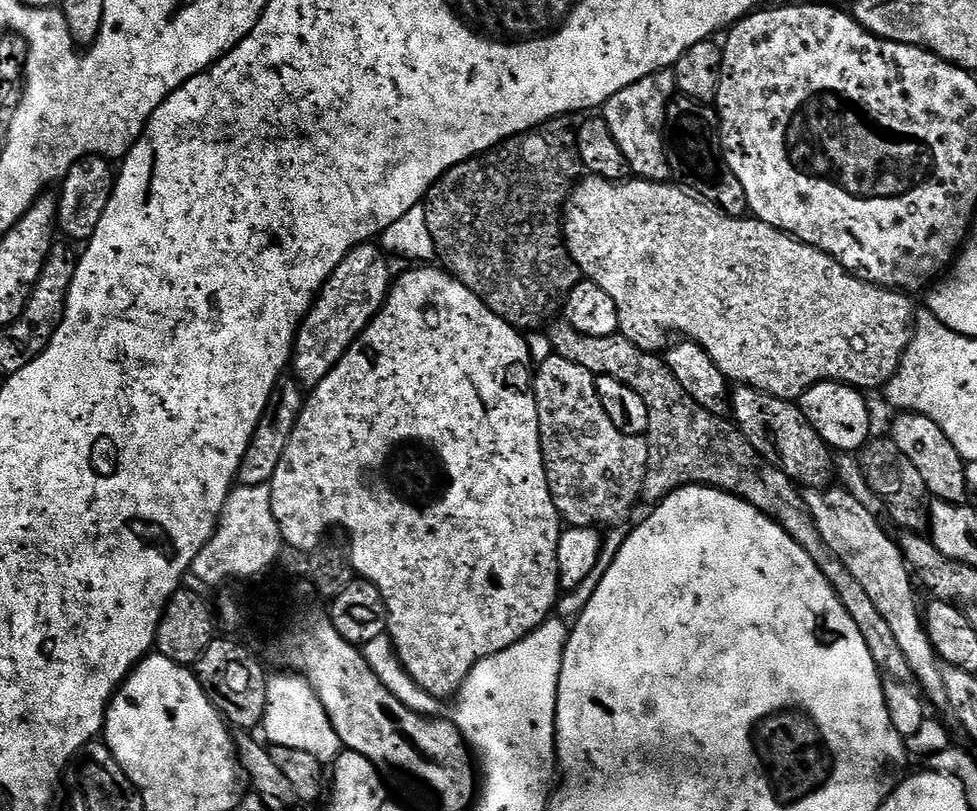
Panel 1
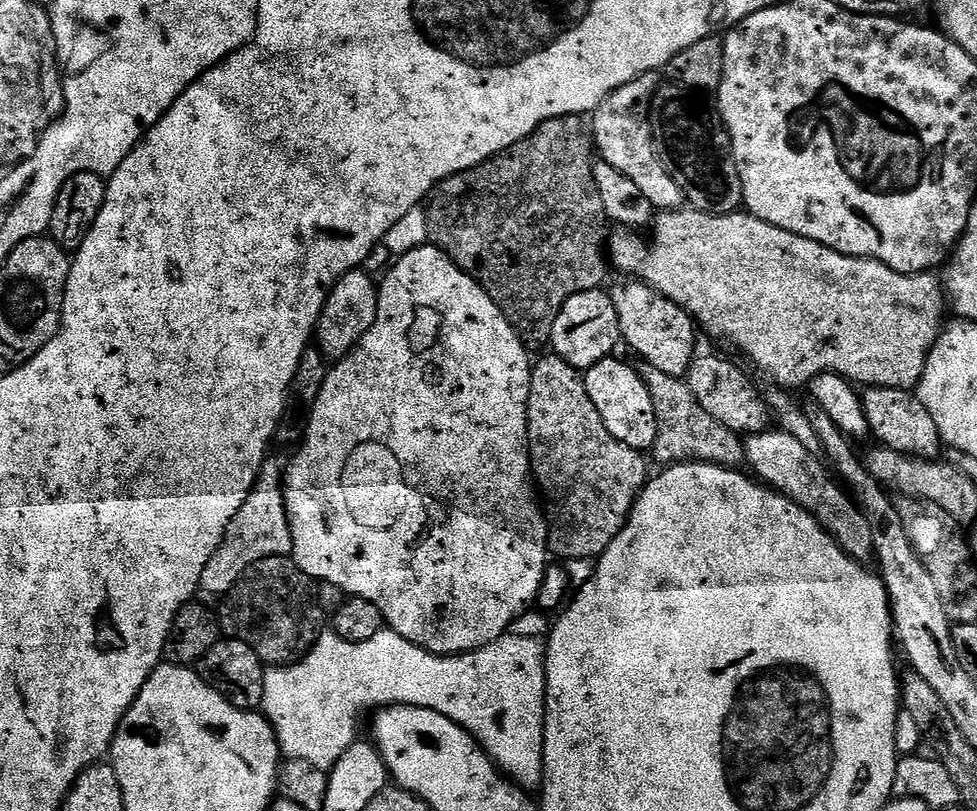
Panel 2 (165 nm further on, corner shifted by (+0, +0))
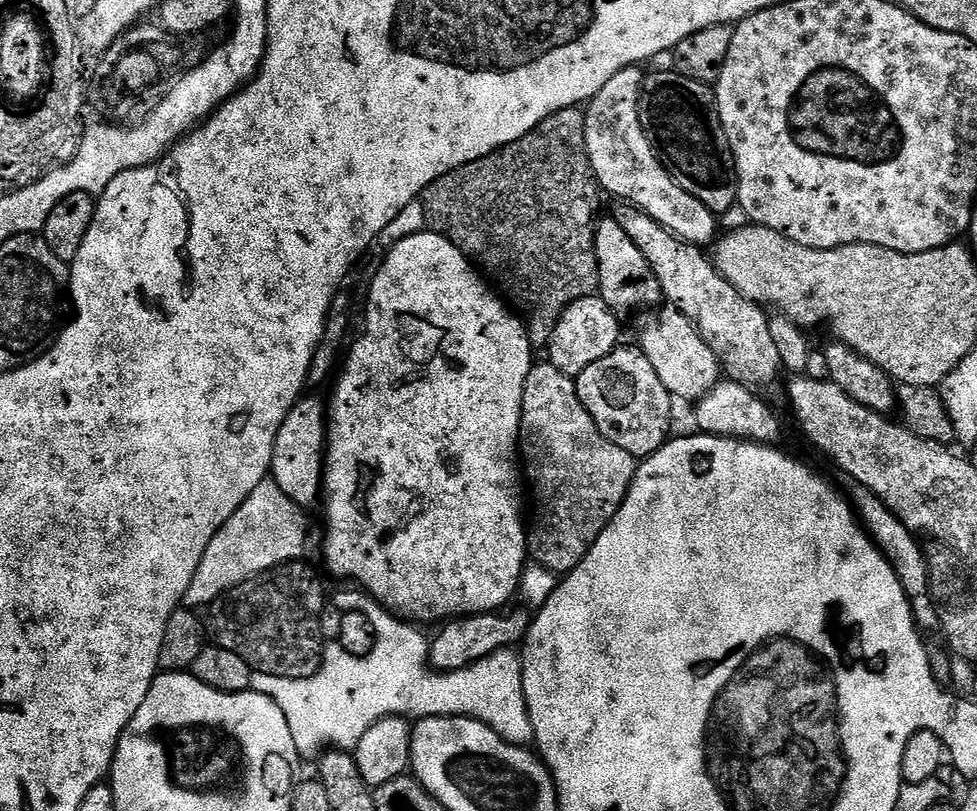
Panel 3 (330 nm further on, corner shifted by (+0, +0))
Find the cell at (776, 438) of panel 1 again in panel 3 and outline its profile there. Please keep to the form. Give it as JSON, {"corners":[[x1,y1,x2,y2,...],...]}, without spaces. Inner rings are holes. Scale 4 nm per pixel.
{"corners":[[664,306,653,311,649,316,652,317,649,318,648,325,640,332,638,347,641,352,646,354,646,358,650,358,650,366,654,366,658,378,662,381,662,386,666,386,666,390,677,401,695,402,702,399,706,394,710,394,710,390,714,390,714,386,719,384,722,379,722,365,716,356,716,351,696,333,696,327,678,309]]}

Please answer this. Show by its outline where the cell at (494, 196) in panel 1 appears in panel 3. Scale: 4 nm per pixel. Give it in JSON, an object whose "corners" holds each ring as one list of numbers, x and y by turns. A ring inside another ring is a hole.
{"corners":[[580,106,558,110,554,114,550,114,550,118,543,120,537,128,530,130,522,138,518,138,518,142,507,144,506,147,499,148,496,152,491,152,486,158,478,158,474,162,470,162,461,168,455,168,450,174,438,178,424,191,422,197,424,213,428,219,427,227,431,231,446,237,462,255,467,256,472,261,473,265,481,273,487,274,489,272,497,280,501,288,499,288,499,291,509,300,509,303,514,308,515,306,518,308,529,307,532,310,536,310,542,316,549,316,549,318,559,316,561,312,564,312,578,298,595,295,600,285,597,256,594,250,594,238,596,237,595,227,598,223,596,211,600,208,602,189,596,182,596,176,592,172,590,158,586,150,586,138,584,137,586,118,584,114,585,109]]}

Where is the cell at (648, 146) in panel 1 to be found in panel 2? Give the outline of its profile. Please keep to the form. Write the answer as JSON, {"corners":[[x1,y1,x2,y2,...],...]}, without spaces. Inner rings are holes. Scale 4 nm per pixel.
{"corners":[[647,72,634,78,634,82,626,82,626,86,610,93,591,113,590,131,599,159,626,174,626,178,630,178,630,182,634,182,634,186,638,186,638,190,650,198,653,209,676,210,685,203,684,191,665,170,664,163,656,153,650,126,650,106,661,86,660,72]]}

